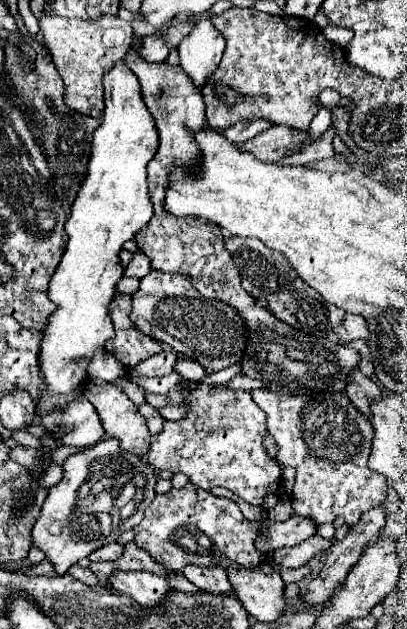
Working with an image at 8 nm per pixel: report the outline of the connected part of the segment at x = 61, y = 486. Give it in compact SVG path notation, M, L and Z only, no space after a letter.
M106 437L88 449L72 453L62 465L64 477L60 479L60 483L48 489L48 497L42 505L40 517L32 527L32 545L40 547L46 553L46 559L50 559L56 565L58 575L64 575L74 563L78 563L82 557L88 557L92 551L104 545L104 539L100 537L96 537L96 543L88 543L88 537L80 533L80 521L72 519L72 507L76 507L76 491L80 491L80 483L84 483L84 479L92 475L92 467L96 467L96 463L108 463L108 459L116 455L116 447L120 447L120 443L116 443L116 439Z

